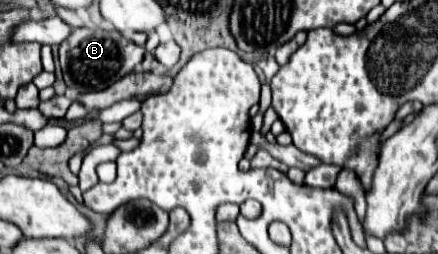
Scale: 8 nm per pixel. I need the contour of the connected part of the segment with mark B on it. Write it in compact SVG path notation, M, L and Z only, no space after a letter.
M76 28L74 34L60 46L60 66L64 72L66 86L78 92L102 90L116 80L124 78L140 64L144 58L144 48L126 40L118 30L100 30L100 28Z

